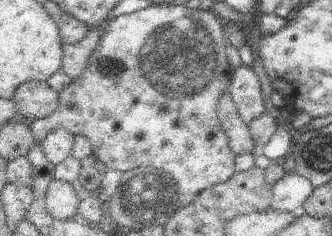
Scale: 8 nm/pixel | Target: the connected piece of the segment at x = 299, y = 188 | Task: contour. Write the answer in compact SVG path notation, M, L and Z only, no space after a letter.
M286 171L282 178L272 186L270 202L271 214L276 212L299 212L308 195L312 192L312 183L297 171Z

